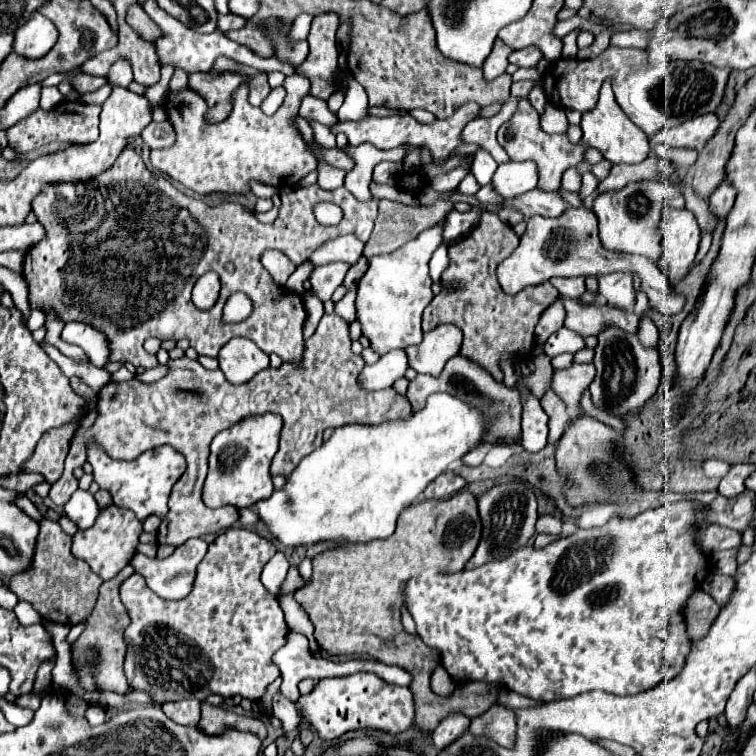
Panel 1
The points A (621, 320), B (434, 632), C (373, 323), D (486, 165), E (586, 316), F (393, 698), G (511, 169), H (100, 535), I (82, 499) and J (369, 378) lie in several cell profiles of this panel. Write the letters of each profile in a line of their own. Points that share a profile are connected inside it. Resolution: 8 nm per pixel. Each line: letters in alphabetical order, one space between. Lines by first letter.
A E
B
C
D
F
G
H
I
J

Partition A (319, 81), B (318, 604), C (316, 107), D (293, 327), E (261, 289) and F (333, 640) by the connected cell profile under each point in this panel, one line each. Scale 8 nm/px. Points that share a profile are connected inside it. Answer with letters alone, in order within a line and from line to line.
A
B F
C
D E

